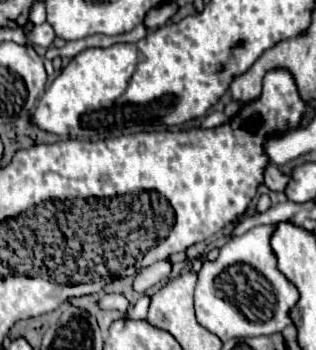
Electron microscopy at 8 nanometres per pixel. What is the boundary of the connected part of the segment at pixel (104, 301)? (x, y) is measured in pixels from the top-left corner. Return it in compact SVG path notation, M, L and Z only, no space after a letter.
M108 294L98 302L98 307L102 310L117 310L121 313L126 313L129 305L129 301L122 294Z

